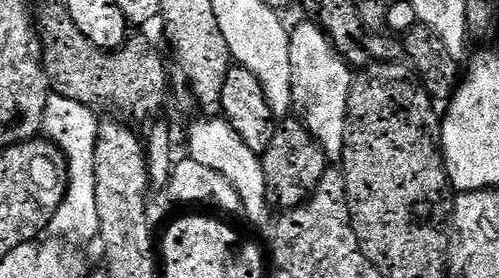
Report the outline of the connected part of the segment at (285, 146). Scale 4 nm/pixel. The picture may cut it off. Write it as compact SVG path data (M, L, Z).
M287 116L276 125L273 140L269 148L261 156L265 184L267 185L267 200L276 211L292 210L301 205L317 188L321 176L329 168L327 154L317 144L317 140L309 132L303 121L295 116Z

